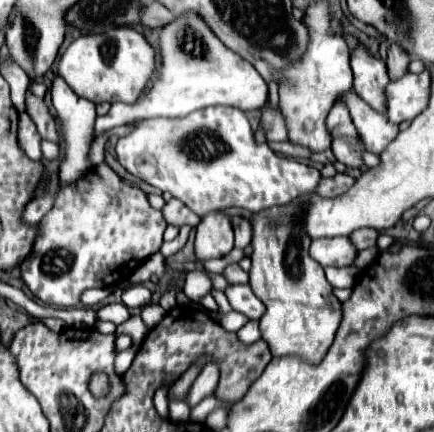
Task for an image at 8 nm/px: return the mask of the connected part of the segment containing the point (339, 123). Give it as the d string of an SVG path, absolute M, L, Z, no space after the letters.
M333 104L331 112L327 116L327 132L331 132L331 138L335 138L335 136L345 136L351 140L357 138L351 116L343 104Z

